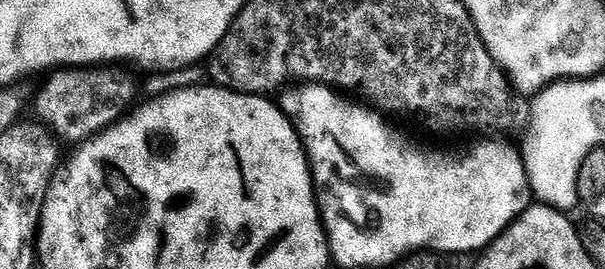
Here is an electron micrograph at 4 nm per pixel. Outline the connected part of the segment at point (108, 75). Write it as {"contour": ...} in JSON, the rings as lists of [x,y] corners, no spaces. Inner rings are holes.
{"contour":[[[112,65],[53,70],[45,78],[49,79],[38,95],[37,106],[48,110],[46,123],[58,125],[56,131],[66,142],[79,145],[107,131],[129,110],[128,105],[136,93],[136,83],[124,71],[127,70]]]}

